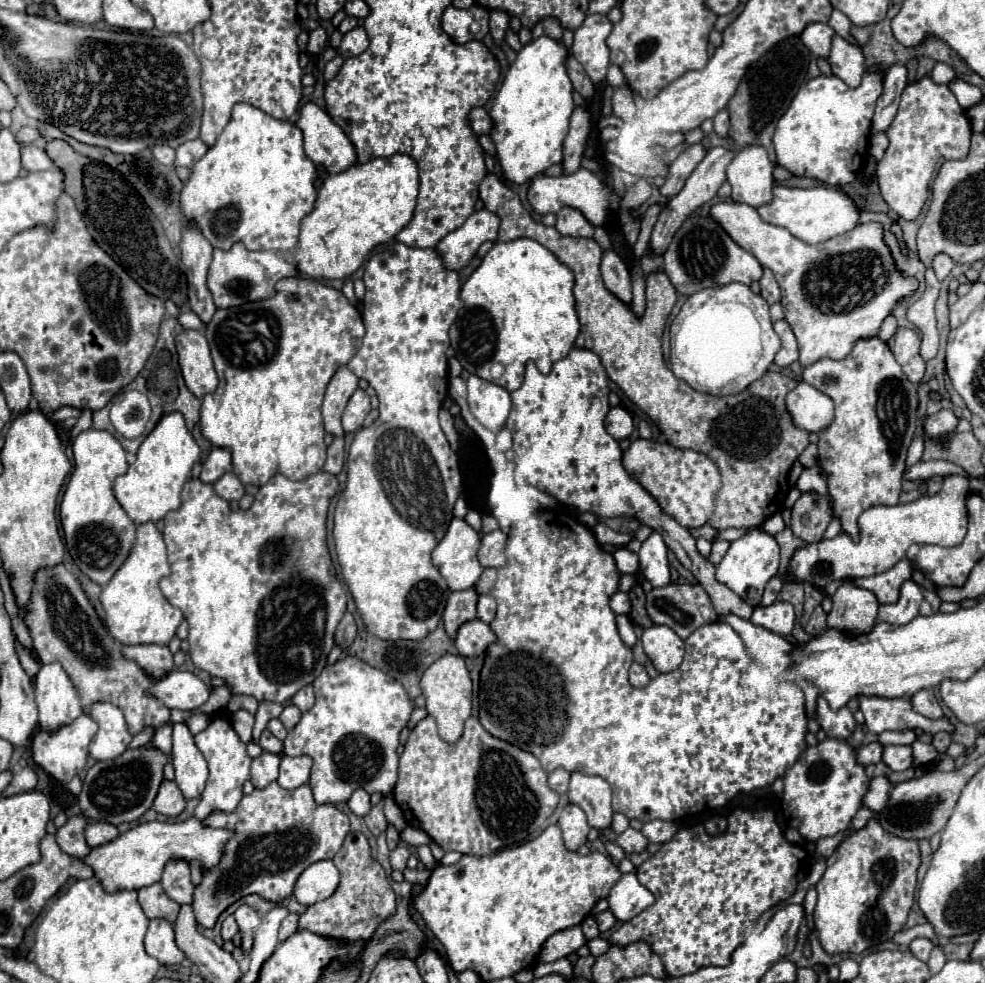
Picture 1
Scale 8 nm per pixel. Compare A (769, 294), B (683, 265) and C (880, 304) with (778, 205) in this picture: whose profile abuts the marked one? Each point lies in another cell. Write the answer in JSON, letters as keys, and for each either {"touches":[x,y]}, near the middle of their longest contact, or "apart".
{"A":"apart","B":"apart","C":{"touches":[798,237]}}

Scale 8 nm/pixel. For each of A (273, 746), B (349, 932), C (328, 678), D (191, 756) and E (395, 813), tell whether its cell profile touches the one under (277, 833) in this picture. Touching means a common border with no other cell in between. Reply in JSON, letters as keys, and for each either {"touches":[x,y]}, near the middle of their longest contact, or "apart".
{"A":"apart","B":{"touches":[341,845]},"C":{"touches":[319,803]},"D":"apart","E":"apart"}

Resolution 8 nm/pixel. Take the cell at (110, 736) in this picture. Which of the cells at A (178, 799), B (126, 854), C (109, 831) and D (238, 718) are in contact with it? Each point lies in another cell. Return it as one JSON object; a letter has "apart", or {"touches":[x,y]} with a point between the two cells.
{"A":"apart","B":"apart","C":"apart","D":"apart"}

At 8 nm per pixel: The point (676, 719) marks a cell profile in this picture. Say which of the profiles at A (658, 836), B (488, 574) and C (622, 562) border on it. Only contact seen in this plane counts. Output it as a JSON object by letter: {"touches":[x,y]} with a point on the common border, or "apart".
{"A":{"touches":[661,819]},"B":{"touches":[495,580]},"C":{"touches":[615,563]}}

